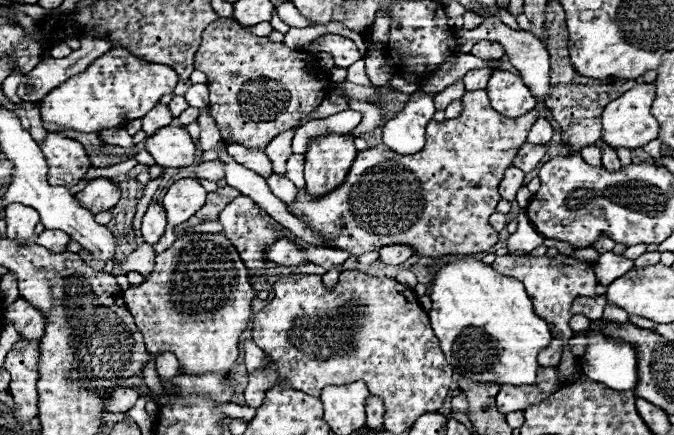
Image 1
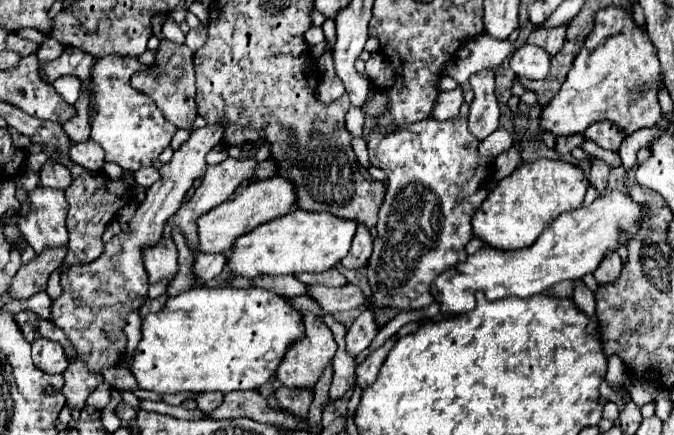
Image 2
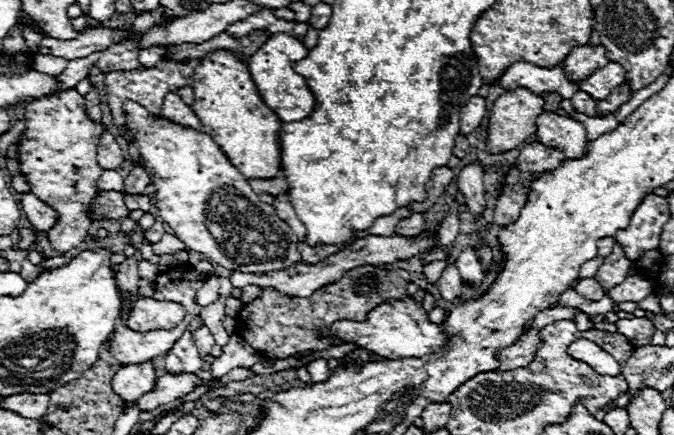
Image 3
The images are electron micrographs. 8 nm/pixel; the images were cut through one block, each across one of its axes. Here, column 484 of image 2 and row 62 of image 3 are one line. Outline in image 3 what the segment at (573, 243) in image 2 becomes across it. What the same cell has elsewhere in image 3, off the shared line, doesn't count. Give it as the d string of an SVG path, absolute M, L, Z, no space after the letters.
M272 34L246 60L246 66L252 74L252 80L258 88L258 92L260 92L262 100L266 102L266 106L270 106L276 112L276 116L282 122L304 120L314 110L314 96L312 96L310 88L306 86L306 80L294 70L294 62L306 58L306 54L308 54L308 50L294 36L290 36L290 34Z

